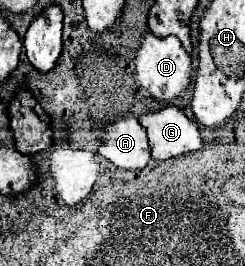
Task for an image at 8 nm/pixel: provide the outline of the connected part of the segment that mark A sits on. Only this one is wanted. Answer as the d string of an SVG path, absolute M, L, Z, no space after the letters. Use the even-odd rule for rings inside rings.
M138 119L110 123L102 133L98 153L116 167L130 171L144 169L150 161L150 145L144 127L138 123Z

